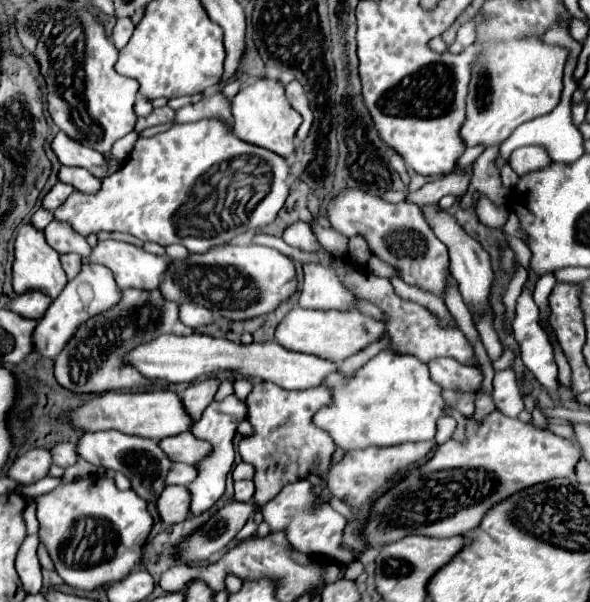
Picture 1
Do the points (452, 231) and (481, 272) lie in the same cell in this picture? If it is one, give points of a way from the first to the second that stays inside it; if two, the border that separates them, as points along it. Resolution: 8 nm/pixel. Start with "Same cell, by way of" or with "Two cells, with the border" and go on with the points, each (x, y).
Same cell, by way of (465, 253)

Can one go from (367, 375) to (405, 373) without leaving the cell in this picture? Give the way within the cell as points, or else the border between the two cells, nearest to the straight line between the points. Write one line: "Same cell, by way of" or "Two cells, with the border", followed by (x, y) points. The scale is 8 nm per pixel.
Same cell, by way of (386, 371)

